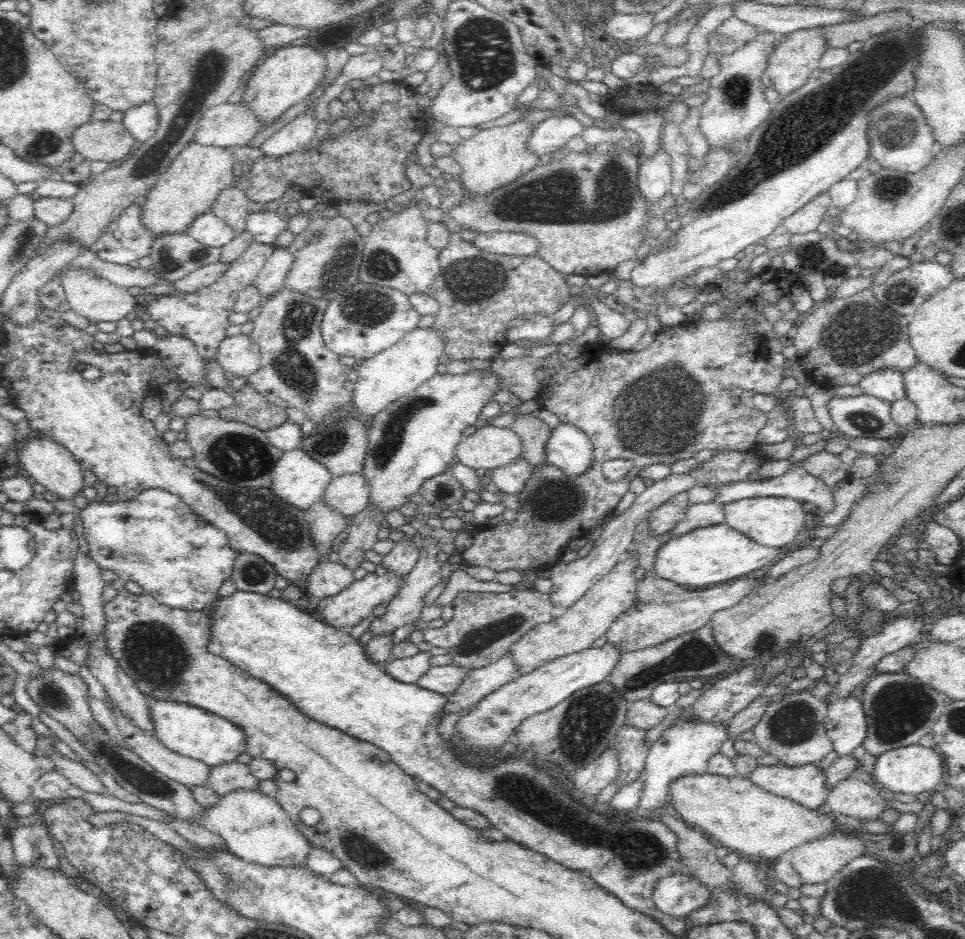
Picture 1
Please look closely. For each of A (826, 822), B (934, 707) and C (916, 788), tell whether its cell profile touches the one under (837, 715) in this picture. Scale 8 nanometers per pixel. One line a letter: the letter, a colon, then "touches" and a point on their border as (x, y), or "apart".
A: apart
B: touches (865, 719)
C: apart

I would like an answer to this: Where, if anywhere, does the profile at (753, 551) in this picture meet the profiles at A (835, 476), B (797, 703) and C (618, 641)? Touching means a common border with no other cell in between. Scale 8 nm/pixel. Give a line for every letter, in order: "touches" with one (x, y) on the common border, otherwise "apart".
A: apart
B: apart
C: touches (685, 586)

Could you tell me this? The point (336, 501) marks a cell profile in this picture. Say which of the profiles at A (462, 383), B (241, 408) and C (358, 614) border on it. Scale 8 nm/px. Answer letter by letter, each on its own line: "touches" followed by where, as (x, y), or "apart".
A: touches (368, 487)
B: apart
C: apart

